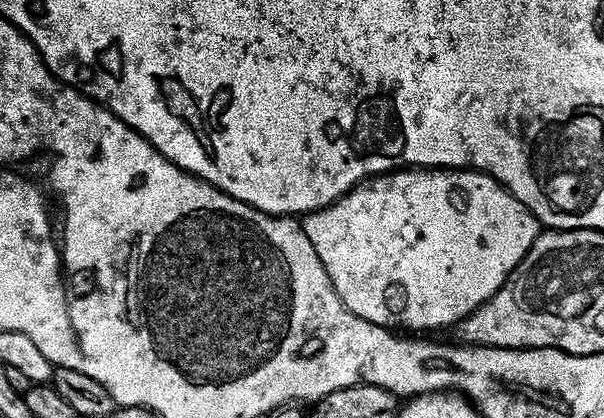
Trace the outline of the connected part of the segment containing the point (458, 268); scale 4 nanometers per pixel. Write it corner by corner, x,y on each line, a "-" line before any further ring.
401,168
390,170
387,174
377,174
376,177
361,182
348,194
343,194
339,200
332,202
324,210
316,210
312,214
305,214
302,225
310,244
314,244
314,252
318,252
318,260
326,268
326,276
330,276
332,286
338,292
342,304
354,312
354,316
362,316
362,320
370,320
379,326
400,328
405,326
408,332
428,332
439,326
455,327
477,310
487,298
492,298
494,292
504,285
507,278
512,277
514,268
530,252
534,240
542,232
542,227
526,208
500,182
493,180
490,174
483,174
481,170
471,168

